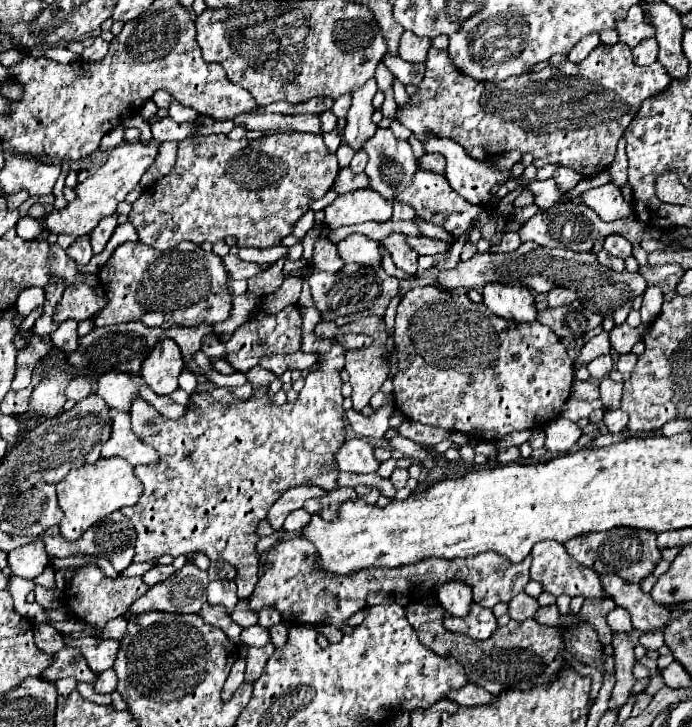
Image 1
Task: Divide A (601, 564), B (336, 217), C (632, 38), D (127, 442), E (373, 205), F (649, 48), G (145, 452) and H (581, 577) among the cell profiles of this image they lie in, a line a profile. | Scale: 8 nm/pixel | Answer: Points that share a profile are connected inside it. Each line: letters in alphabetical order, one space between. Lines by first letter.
A
B E
C
D G
F
H

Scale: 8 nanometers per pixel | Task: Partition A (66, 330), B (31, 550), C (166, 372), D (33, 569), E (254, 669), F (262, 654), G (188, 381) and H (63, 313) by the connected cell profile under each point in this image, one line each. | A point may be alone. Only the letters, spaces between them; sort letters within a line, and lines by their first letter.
A
B D
C
E F
G
H

